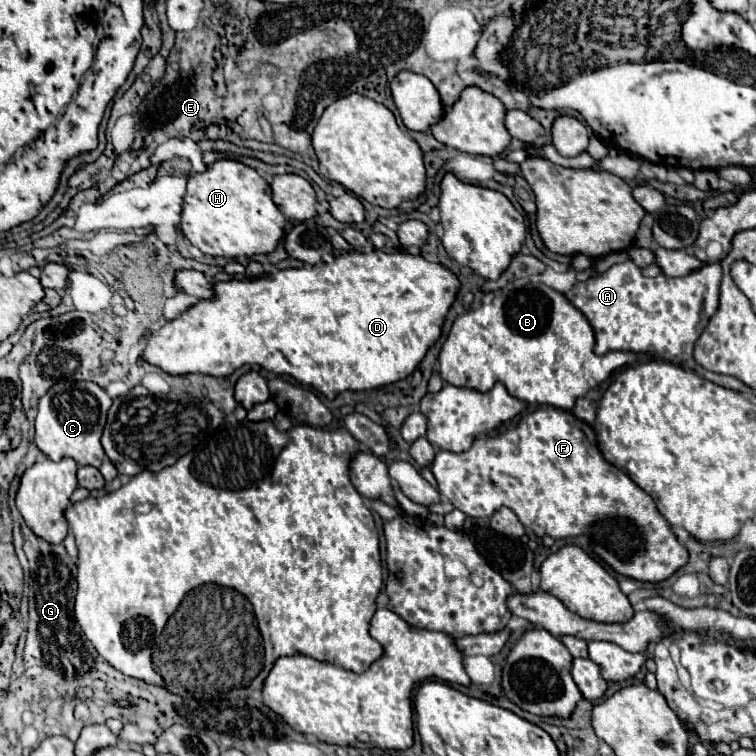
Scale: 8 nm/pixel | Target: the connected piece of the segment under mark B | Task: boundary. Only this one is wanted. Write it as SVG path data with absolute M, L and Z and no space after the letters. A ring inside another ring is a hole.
M533 281L521 289L511 291L509 295L497 295L491 303L481 305L479 309L455 319L449 337L439 353L441 377L451 385L471 387L479 391L487 391L493 387L493 383L501 381L507 391L519 401L553 405L557 409L571 411L579 397L585 397L615 369L639 361L637 353L627 351L611 351L599 357L593 353L593 345L595 335L587 317L575 305L571 305L571 301L563 293L551 289L545 283Z

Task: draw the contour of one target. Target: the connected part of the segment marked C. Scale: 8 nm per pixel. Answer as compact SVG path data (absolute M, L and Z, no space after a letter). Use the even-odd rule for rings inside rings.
M61 381L59 385L53 385L39 401L39 411L35 419L35 443L37 447L51 459L61 461L63 457L71 457L77 461L77 465L93 465L101 467L105 459L105 451L101 447L101 435L107 421L107 411L111 407L111 397L95 383L89 381Z

